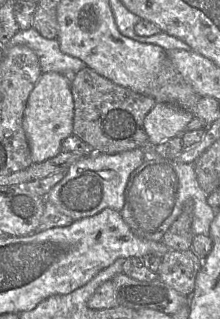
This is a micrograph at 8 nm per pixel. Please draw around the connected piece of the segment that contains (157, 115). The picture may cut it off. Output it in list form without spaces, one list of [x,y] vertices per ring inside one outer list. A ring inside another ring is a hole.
[[[157,102],[144,119],[144,129],[151,147],[181,136],[194,118],[192,112],[175,105]]]

